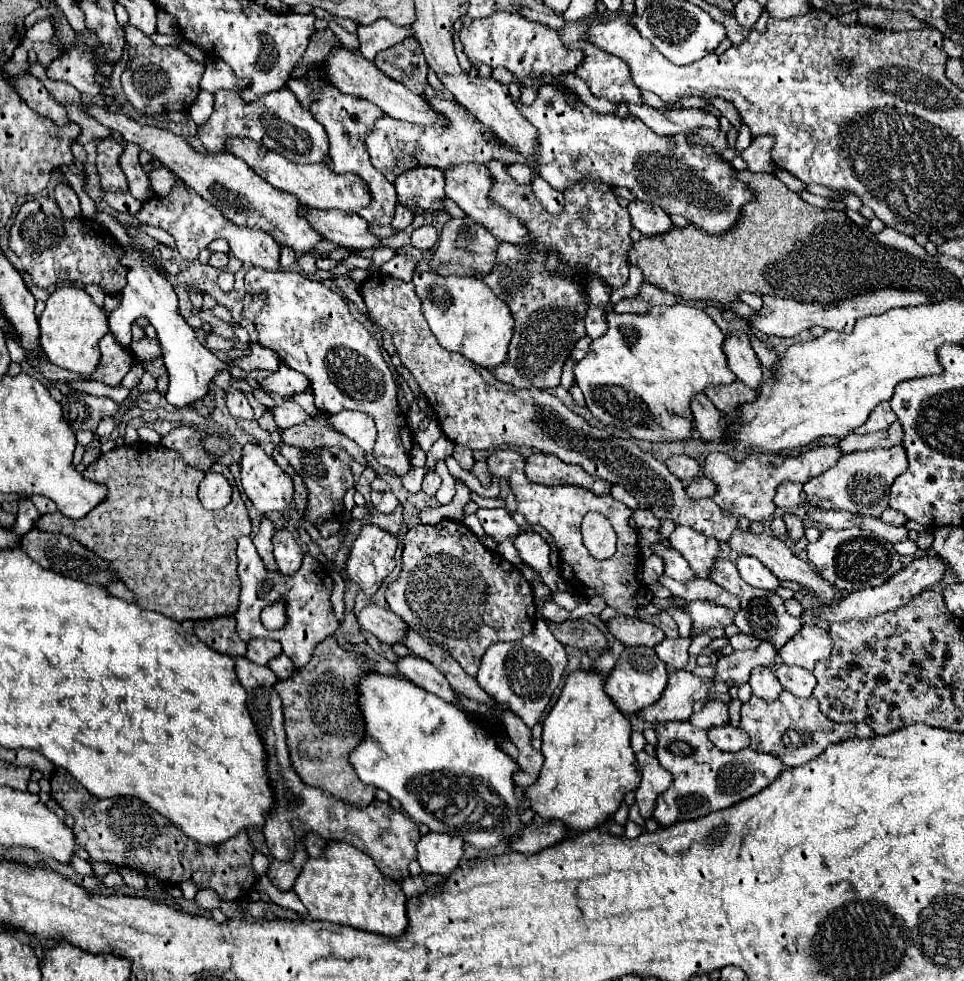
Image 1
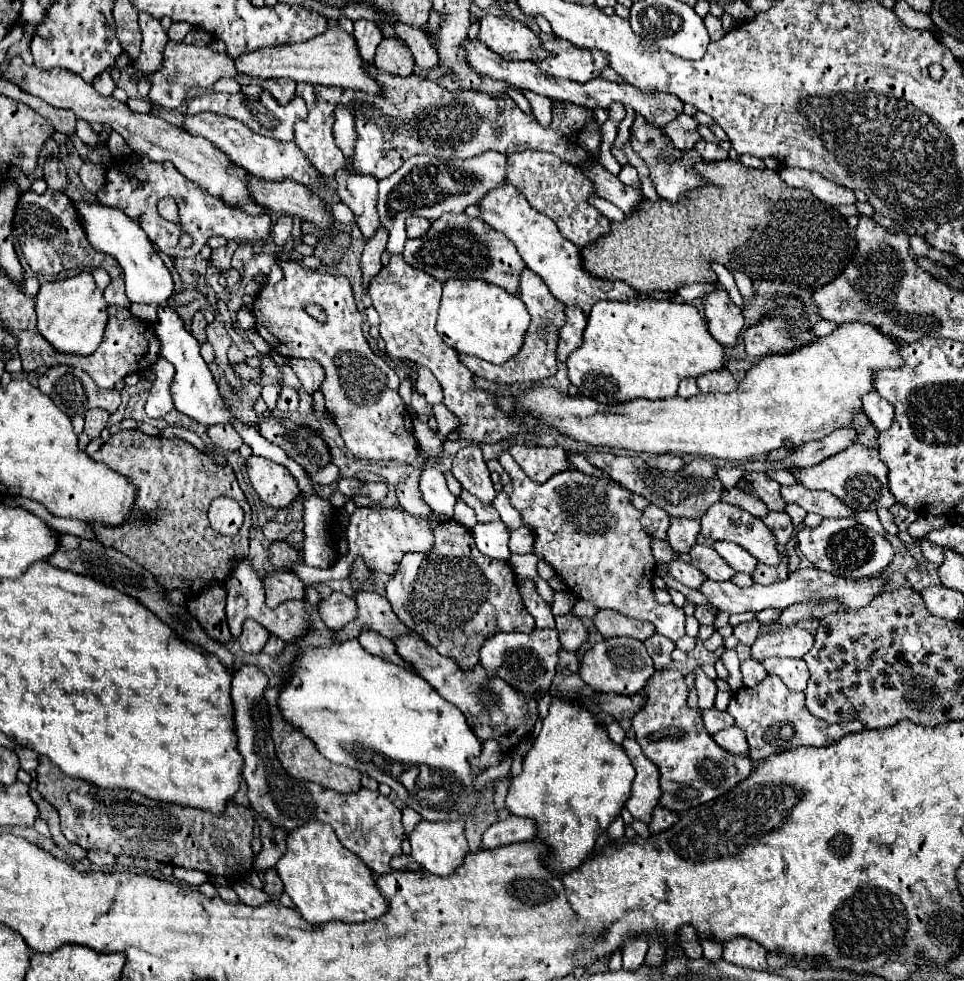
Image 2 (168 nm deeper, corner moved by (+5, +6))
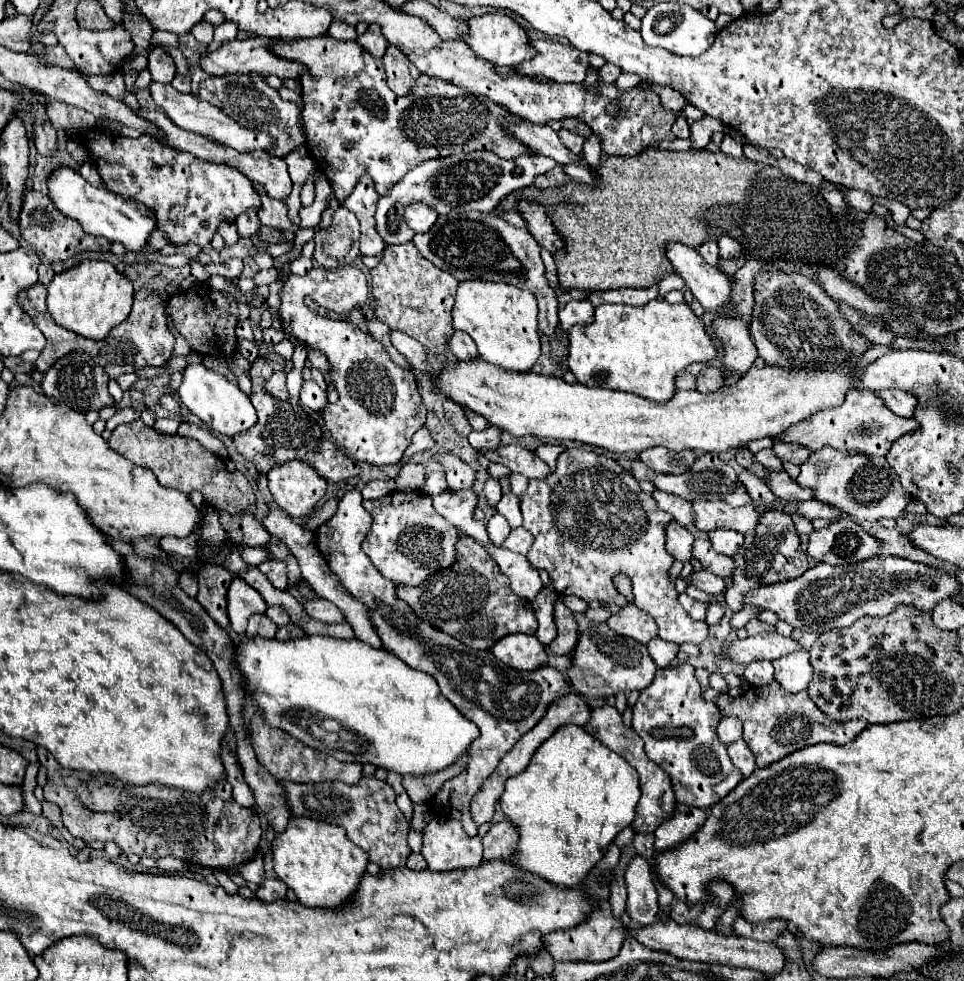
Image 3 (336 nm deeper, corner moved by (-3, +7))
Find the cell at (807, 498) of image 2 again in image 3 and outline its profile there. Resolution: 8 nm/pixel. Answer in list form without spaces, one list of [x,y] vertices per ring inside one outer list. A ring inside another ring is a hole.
[[[770,472],[770,490],[784,502],[800,504],[814,500],[814,494],[810,494],[810,490],[802,490],[802,486],[798,486],[786,472]]]

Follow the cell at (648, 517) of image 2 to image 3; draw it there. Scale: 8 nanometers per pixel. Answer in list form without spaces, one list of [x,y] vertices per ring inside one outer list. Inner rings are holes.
[[[676,520],[666,526],[666,550],[674,560],[688,562],[692,558],[692,542],[692,532],[682,528]]]

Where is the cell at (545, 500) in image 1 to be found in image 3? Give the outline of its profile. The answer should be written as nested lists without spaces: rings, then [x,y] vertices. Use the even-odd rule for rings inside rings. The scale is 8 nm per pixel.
[[[568,448],[562,456],[558,456],[558,466],[548,478],[528,482],[526,492],[520,496],[520,508],[524,516],[522,526],[534,534],[534,546],[528,552],[528,560],[534,568],[548,570],[558,594],[626,606],[630,604],[630,600],[614,586],[614,576],[624,574],[632,582],[632,604],[656,620],[660,638],[674,644],[702,644],[706,640],[708,624],[704,620],[692,620],[688,616],[688,612],[678,602],[674,584],[668,580],[668,570],[674,558],[664,548],[664,528],[672,520],[672,516],[658,510],[654,498],[642,492],[634,476],[616,460],[594,450]]]

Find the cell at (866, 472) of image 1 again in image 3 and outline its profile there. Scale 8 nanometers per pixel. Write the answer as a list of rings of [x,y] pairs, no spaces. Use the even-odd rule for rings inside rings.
[[[830,446],[816,450],[802,466],[796,482],[804,488],[812,488],[816,500],[840,508],[844,514],[858,520],[898,518],[912,496],[900,486],[896,472],[888,466],[886,458],[866,456],[854,450],[834,450]]]

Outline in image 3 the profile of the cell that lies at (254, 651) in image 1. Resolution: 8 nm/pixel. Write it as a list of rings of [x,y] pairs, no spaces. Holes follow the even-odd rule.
[[[254,614],[248,620],[248,632],[246,634],[250,638],[256,638],[256,636],[260,636],[260,638],[274,638],[276,630],[278,630],[278,626],[266,614]]]

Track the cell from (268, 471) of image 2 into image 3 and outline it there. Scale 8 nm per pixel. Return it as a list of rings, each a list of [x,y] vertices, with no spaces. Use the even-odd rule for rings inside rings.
[[[300,460],[274,466],[266,476],[274,502],[292,518],[310,514],[316,502],[326,494],[326,480]]]

